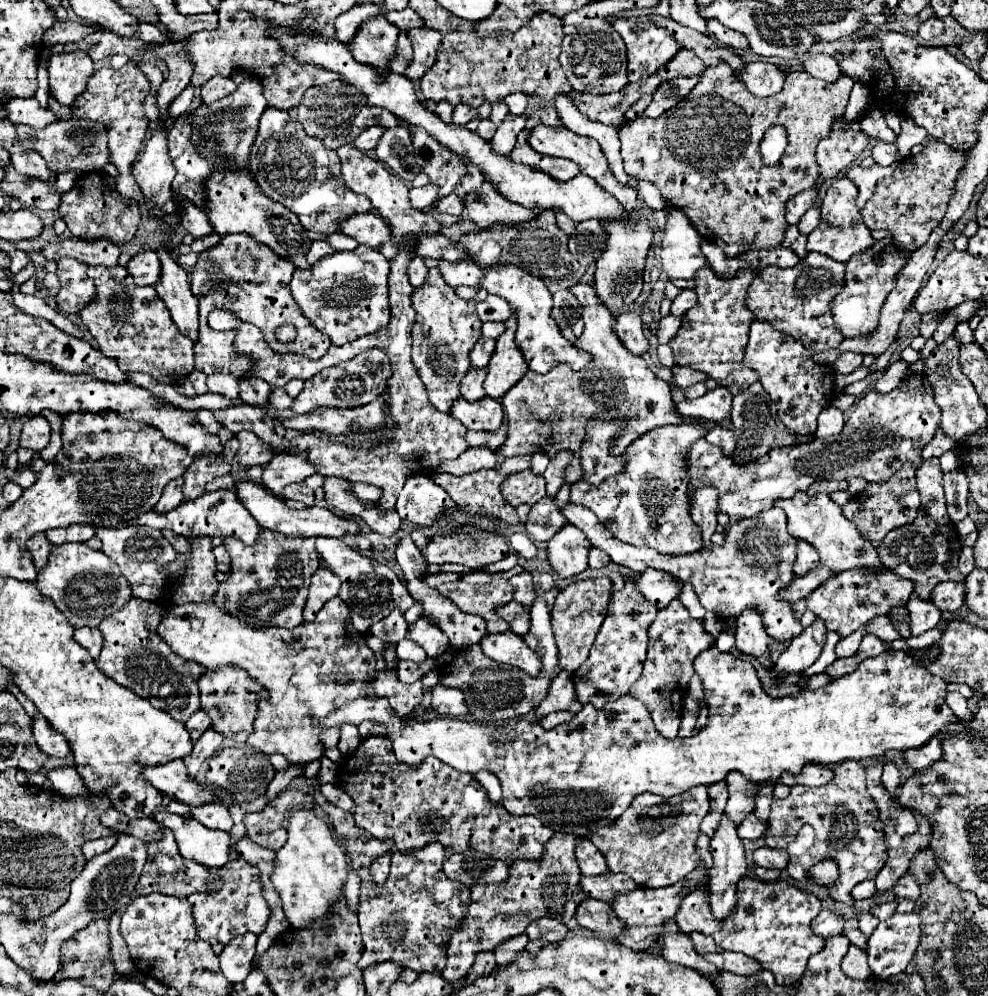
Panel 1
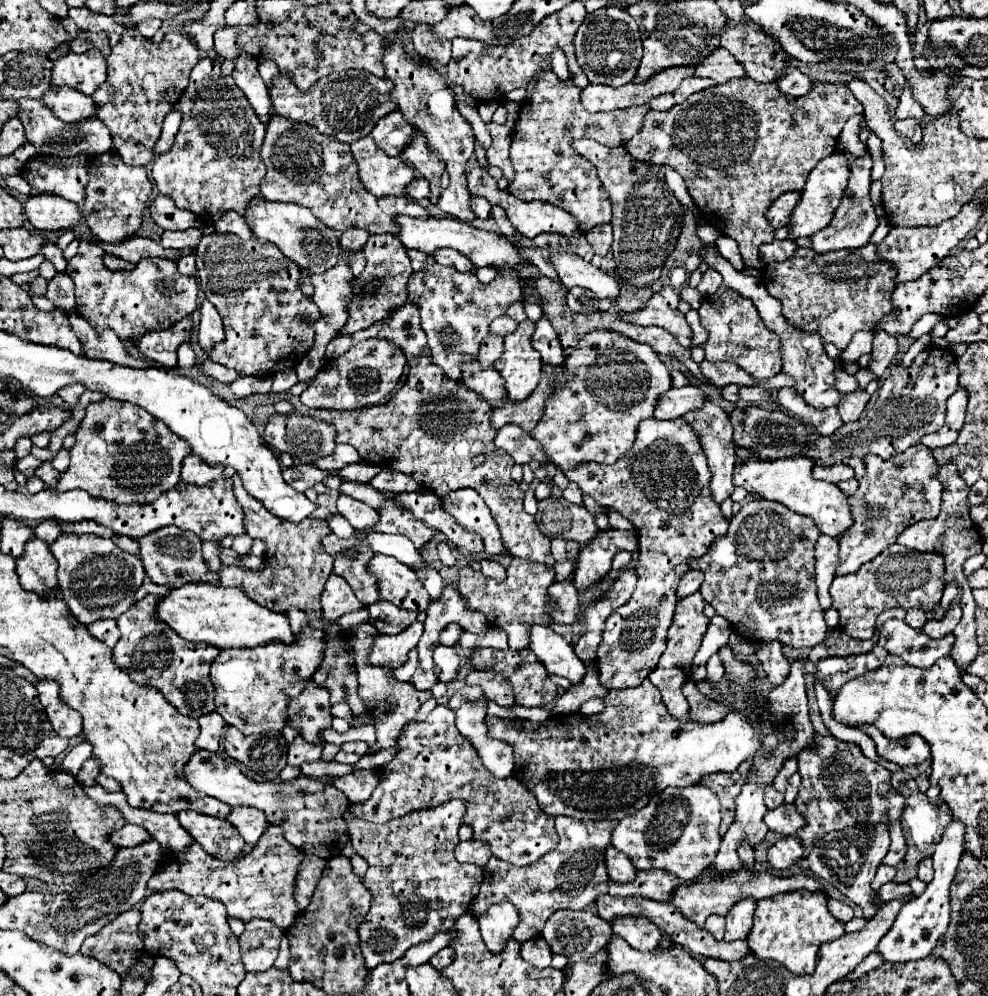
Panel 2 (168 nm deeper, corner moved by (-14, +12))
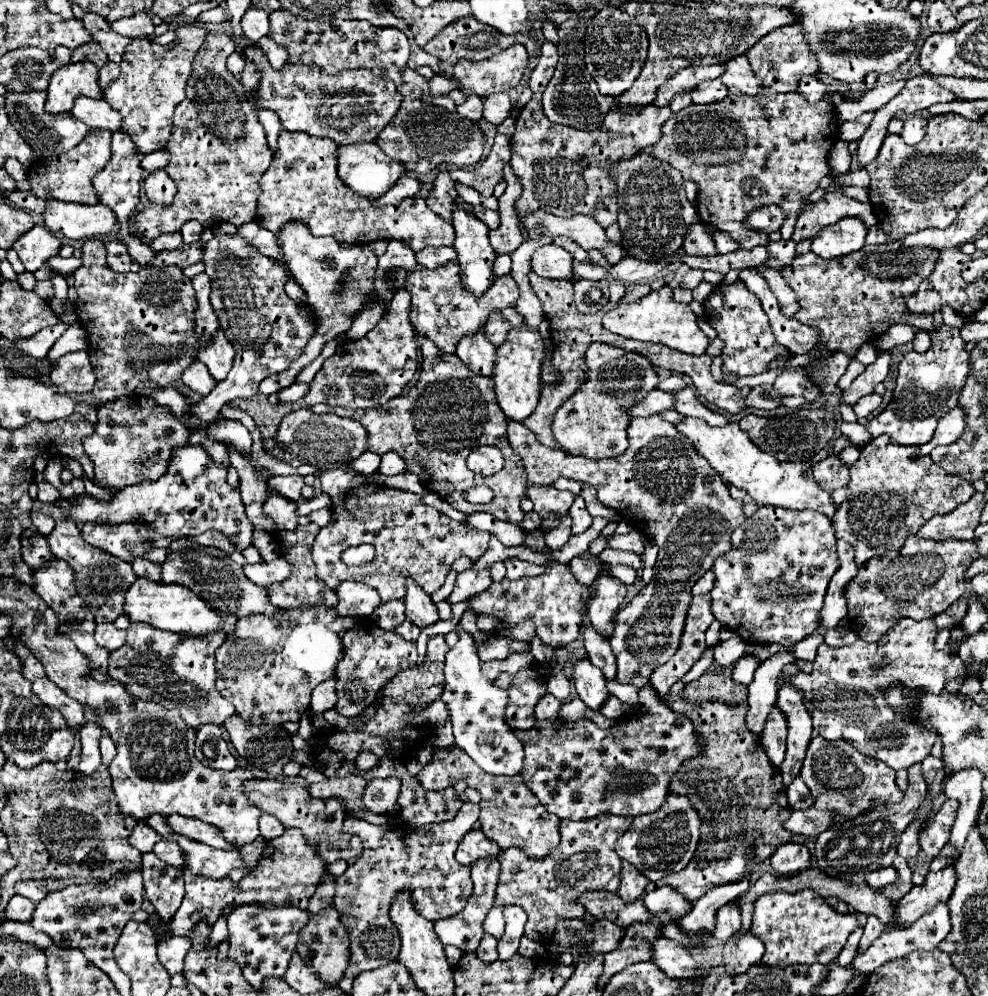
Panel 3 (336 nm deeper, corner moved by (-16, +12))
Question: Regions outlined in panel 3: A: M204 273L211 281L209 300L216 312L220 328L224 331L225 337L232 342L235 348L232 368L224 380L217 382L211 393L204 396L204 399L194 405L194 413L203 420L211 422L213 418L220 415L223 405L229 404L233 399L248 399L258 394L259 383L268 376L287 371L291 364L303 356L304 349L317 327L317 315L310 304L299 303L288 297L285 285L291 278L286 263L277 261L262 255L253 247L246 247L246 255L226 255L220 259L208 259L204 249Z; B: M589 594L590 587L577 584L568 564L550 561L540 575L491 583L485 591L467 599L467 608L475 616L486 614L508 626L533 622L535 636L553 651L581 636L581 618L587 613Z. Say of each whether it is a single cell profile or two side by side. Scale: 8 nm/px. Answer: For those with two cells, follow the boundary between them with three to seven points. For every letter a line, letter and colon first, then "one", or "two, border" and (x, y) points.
A: one
B: one

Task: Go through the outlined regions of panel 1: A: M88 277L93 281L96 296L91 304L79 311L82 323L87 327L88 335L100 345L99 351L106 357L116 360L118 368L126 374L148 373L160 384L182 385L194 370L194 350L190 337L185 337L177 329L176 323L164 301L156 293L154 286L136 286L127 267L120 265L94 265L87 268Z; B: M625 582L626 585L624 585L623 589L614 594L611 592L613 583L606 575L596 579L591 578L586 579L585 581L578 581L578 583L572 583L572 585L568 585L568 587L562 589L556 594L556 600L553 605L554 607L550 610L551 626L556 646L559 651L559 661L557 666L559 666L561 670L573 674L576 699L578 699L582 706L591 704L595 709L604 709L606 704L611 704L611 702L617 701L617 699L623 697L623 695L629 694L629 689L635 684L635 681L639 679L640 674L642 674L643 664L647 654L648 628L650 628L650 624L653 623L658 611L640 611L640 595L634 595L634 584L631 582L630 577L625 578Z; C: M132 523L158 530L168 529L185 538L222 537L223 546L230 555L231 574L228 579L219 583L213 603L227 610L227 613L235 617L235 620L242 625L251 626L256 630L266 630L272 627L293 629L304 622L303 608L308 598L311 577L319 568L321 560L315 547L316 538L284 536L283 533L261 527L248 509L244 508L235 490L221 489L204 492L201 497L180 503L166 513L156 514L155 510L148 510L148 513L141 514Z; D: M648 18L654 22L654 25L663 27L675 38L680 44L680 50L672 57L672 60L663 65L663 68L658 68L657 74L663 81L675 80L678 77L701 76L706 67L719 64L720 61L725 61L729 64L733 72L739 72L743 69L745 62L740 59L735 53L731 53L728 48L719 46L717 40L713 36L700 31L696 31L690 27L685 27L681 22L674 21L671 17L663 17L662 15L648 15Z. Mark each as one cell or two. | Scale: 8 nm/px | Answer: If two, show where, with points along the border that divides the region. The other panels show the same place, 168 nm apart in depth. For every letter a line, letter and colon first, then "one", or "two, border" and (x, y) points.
A: one
B: two, border (612, 593), (606, 603), (604, 618), (595, 634), (587, 656), (573, 673)
C: two, border (263, 528), (255, 544), (245, 544), (237, 537), (223, 539)
D: two, border (681, 46), (691, 50), (706, 66)

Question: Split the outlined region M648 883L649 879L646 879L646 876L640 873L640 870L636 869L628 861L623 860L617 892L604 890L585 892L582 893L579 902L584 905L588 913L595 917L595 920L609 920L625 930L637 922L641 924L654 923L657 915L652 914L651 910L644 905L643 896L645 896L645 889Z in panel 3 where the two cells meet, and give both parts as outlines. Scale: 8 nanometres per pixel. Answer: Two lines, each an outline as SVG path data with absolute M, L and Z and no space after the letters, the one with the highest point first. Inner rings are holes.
M623 860L620 876L618 896L624 901L634 901L636 898L645 896L645 889L648 886L649 879L646 879L640 870L632 866L628 861Z
M596 890L582 893L579 902L595 920L609 920L625 930L637 922L649 924L657 919L657 915L644 905L643 897L626 902L617 892Z

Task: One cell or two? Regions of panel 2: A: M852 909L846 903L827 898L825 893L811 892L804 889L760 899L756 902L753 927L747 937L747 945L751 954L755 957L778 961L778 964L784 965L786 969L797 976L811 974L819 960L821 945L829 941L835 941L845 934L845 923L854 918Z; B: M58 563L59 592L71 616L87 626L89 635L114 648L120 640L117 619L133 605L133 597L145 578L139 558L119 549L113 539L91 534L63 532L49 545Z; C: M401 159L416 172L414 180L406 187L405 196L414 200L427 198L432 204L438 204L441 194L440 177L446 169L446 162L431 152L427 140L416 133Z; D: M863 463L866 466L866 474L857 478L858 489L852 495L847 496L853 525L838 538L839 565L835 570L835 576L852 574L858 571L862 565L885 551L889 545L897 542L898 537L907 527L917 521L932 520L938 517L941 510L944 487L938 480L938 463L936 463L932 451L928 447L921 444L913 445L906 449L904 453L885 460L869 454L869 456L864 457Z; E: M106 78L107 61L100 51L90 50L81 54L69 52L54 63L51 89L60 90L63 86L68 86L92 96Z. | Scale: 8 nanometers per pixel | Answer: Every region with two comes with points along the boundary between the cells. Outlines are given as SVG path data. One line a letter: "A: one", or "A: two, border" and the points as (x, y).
A: two, border (827, 898), (827, 910), (844, 923)
B: two, border (116, 620), (114, 618), (98, 619), (86, 625)
C: two, border (416, 175), (421, 175), (427, 180), (429, 185), (429, 195), (427, 198)
D: one
E: one

